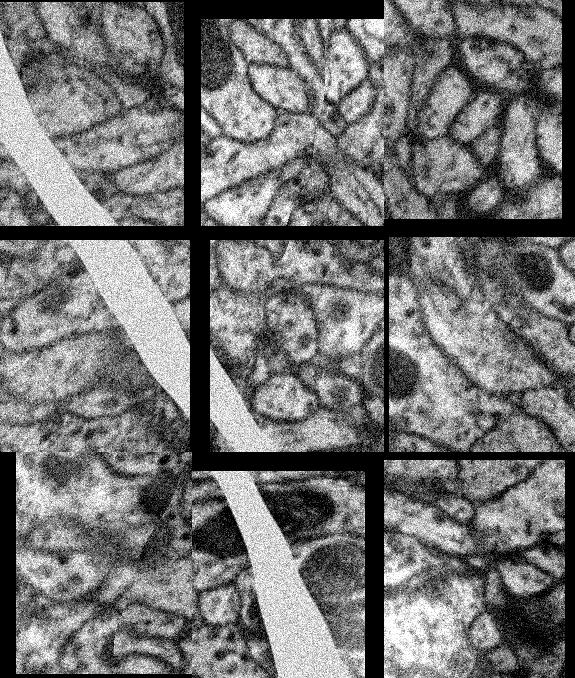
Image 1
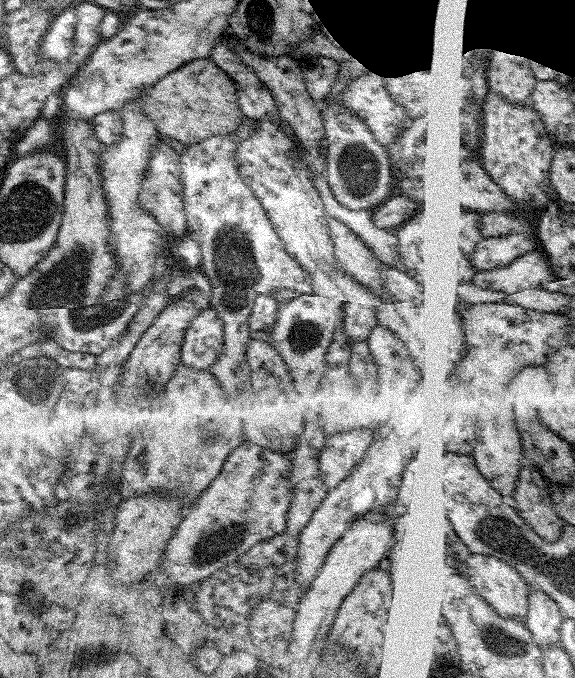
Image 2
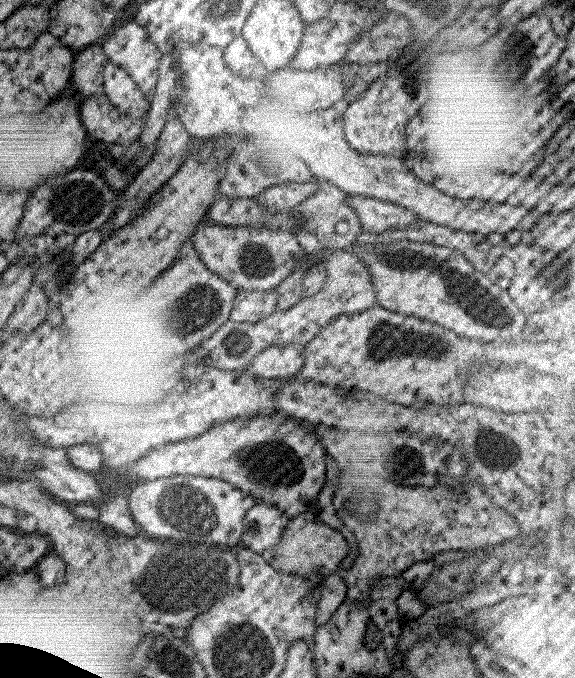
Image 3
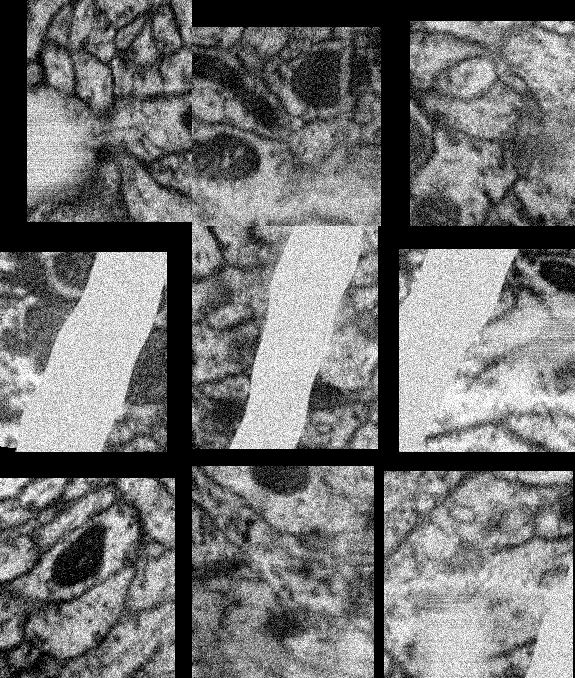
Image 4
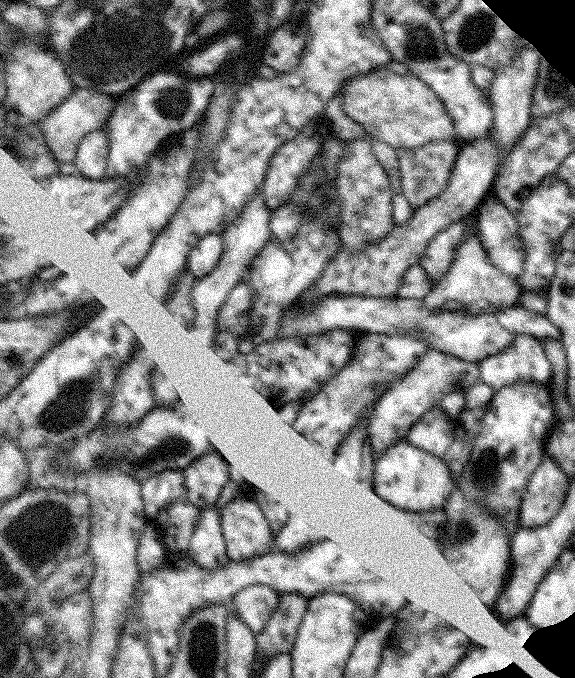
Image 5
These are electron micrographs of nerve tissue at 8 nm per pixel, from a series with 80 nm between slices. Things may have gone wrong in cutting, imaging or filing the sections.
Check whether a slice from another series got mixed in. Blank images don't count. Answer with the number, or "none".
none

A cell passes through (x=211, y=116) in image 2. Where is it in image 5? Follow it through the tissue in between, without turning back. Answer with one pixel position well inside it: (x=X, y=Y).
(x=400, y=109)

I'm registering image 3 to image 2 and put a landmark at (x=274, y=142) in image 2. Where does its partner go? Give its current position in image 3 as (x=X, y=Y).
(x=65, y=294)

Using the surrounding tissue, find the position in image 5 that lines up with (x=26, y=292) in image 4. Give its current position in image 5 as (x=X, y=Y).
(x=184, y=46)

